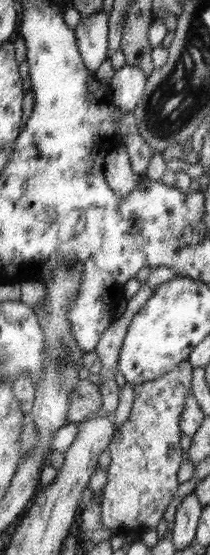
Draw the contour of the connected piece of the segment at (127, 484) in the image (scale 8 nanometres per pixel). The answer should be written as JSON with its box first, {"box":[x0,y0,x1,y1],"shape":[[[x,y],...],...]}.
{"box":[101,361,193,535],"shape":[[[182,361],[169,373],[154,381],[135,385],[129,418],[115,431],[109,442],[111,463],[102,492],[101,509],[104,529],[116,534],[137,535],[156,529],[163,513],[179,487],[177,471],[183,463],[180,446],[180,417],[186,395],[193,393],[192,365]]]}

